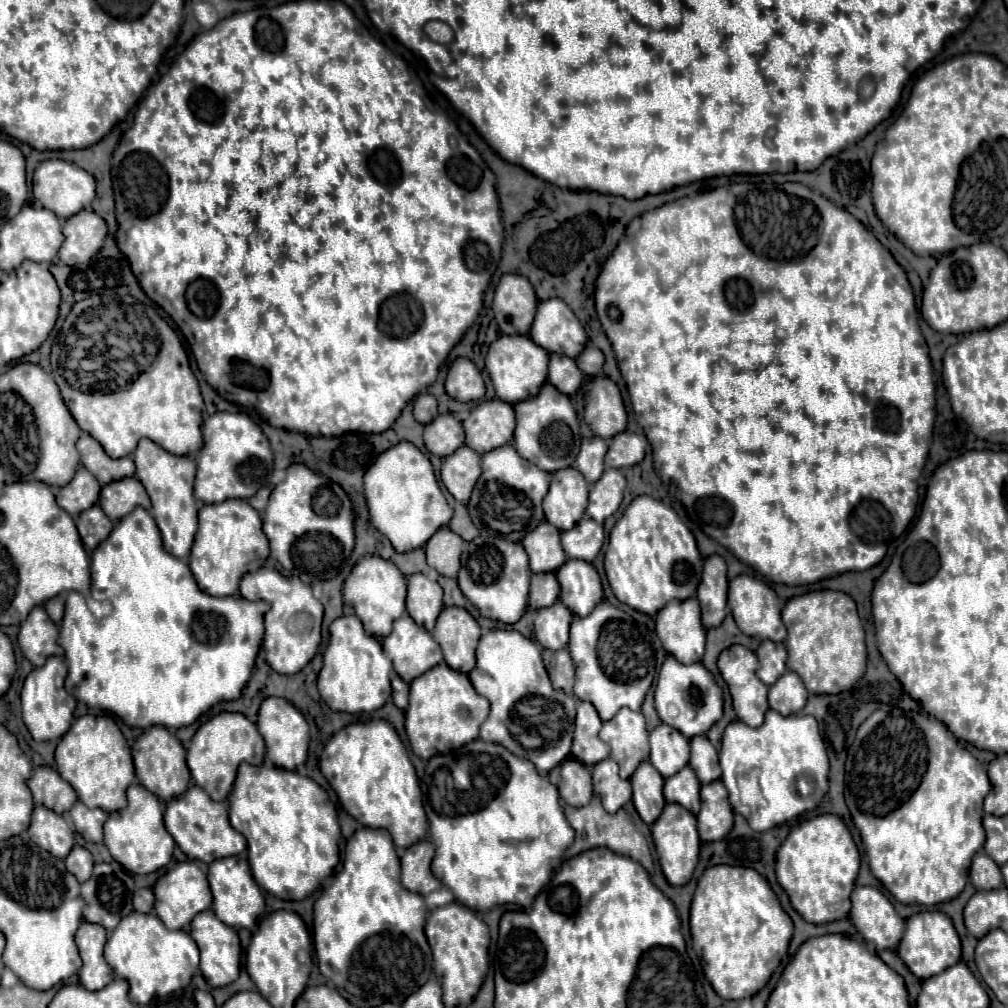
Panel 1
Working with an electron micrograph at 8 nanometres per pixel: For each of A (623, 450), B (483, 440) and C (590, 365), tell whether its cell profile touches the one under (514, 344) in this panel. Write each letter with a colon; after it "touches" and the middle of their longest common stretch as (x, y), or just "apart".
A: apart
B: touches (504, 401)
C: apart

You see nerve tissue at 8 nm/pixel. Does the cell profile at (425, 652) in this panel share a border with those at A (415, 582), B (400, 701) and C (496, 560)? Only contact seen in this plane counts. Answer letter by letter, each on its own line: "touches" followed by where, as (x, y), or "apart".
A: touches (417, 623)
B: touches (400, 676)
C: apart

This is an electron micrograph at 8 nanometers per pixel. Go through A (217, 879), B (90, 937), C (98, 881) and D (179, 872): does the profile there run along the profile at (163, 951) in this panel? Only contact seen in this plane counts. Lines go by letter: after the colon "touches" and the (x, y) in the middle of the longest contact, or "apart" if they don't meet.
A: apart
B: touches (106, 959)
C: touches (120, 920)
D: touches (165, 925)

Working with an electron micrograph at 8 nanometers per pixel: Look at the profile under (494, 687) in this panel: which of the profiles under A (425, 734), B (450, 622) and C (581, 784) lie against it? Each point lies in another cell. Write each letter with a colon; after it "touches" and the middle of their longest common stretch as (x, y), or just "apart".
A: touches (484, 697)
B: touches (475, 654)
C: touches (557, 765)

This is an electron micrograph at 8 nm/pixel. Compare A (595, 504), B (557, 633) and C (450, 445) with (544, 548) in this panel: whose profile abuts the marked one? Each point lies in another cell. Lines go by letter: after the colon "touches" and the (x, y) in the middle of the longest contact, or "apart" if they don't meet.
A: apart
B: apart
C: apart

